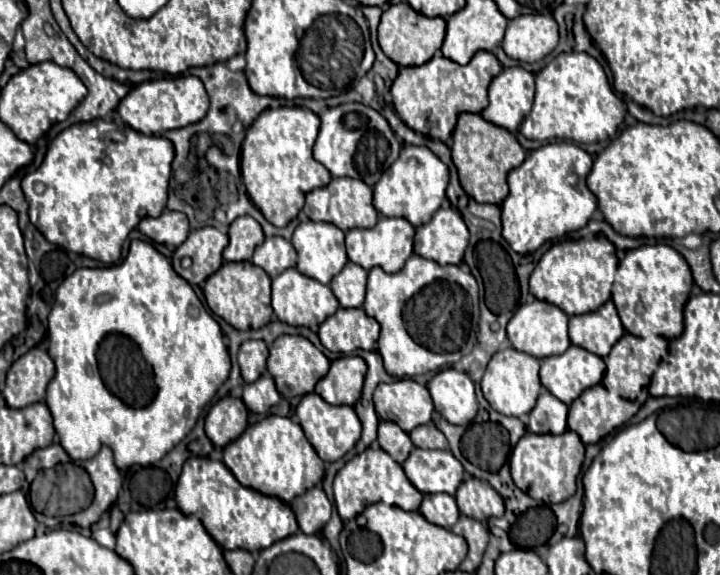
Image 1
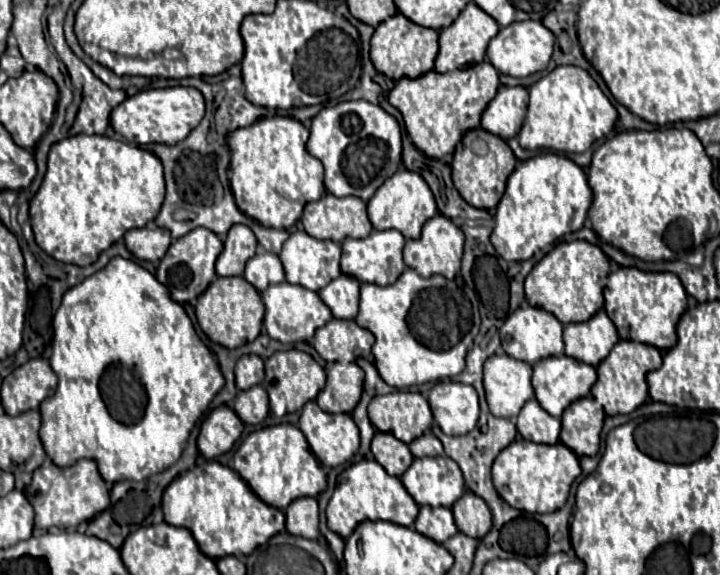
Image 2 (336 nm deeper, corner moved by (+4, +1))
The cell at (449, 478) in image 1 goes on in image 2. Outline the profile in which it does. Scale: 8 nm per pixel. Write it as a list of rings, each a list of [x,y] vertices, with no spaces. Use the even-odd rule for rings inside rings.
[[[447,456],[415,458],[401,482],[419,506],[451,508],[465,492],[461,468]]]

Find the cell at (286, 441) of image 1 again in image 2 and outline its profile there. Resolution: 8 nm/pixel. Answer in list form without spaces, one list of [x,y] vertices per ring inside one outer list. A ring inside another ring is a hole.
[[[279,424],[249,434],[233,456],[235,472],[269,506],[285,510],[293,500],[319,496],[327,488],[327,476],[315,460],[303,432],[293,424]]]

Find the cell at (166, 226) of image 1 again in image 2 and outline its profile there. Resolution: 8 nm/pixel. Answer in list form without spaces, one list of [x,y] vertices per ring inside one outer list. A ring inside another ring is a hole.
[[[149,224],[145,228],[127,230],[123,240],[125,240],[127,250],[135,258],[147,260],[147,262],[157,262],[165,256],[167,248],[171,244],[171,234],[165,228]]]

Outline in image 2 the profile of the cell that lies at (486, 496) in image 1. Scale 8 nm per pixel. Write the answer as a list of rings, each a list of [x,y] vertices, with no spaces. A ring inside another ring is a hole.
[[[465,492],[455,504],[453,504],[453,518],[457,528],[471,536],[481,540],[493,526],[493,518],[491,518],[491,510],[487,508],[485,500],[481,500],[479,496],[475,496],[473,492]]]

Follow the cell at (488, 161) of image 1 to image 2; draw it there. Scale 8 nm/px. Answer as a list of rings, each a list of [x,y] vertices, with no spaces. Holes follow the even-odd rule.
[[[475,128],[465,134],[465,138],[459,142],[455,150],[451,164],[453,184],[467,204],[483,210],[493,210],[505,192],[505,182],[509,174],[515,170],[515,162],[517,160],[505,140],[501,140],[495,134],[489,134],[483,128]]]

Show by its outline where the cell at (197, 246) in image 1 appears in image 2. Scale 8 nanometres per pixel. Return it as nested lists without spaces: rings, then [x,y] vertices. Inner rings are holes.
[[[195,228],[189,234],[185,234],[183,238],[175,240],[167,254],[161,258],[155,278],[169,290],[171,298],[179,304],[183,302],[195,302],[199,294],[203,294],[207,290],[207,286],[211,284],[213,276],[215,276],[215,260],[223,250],[223,242],[217,238],[217,234],[213,234],[207,228]]]

